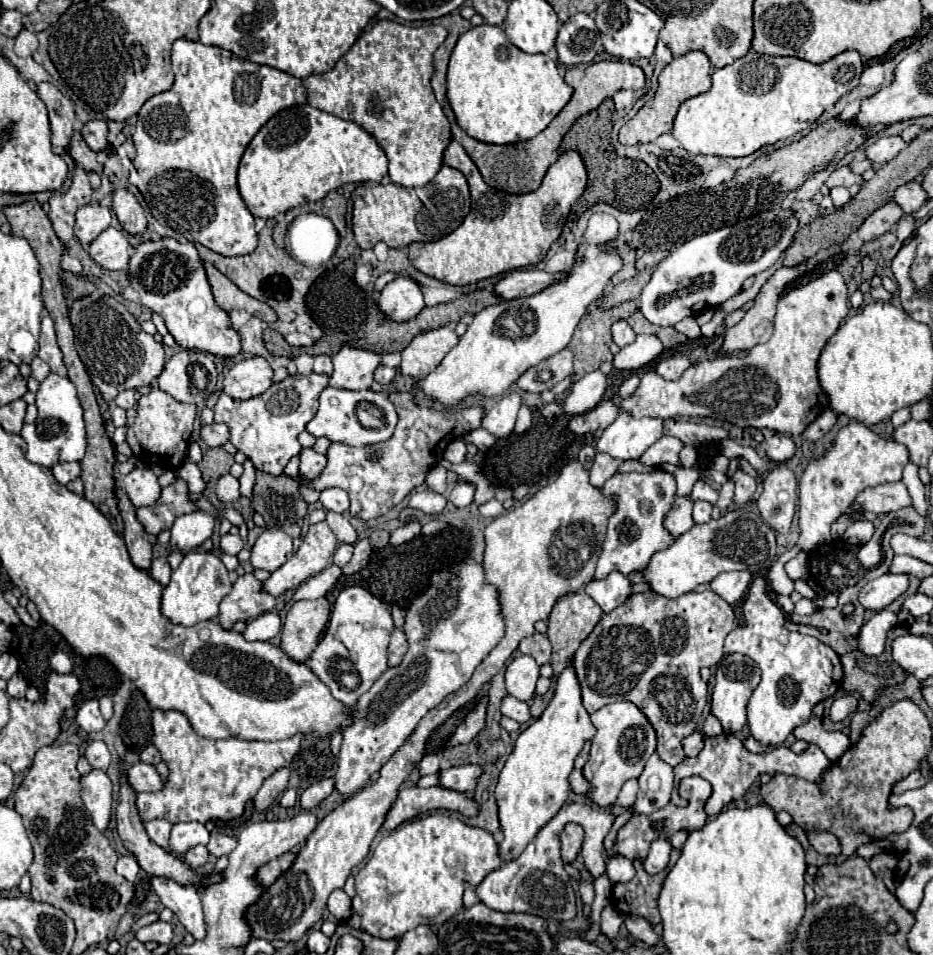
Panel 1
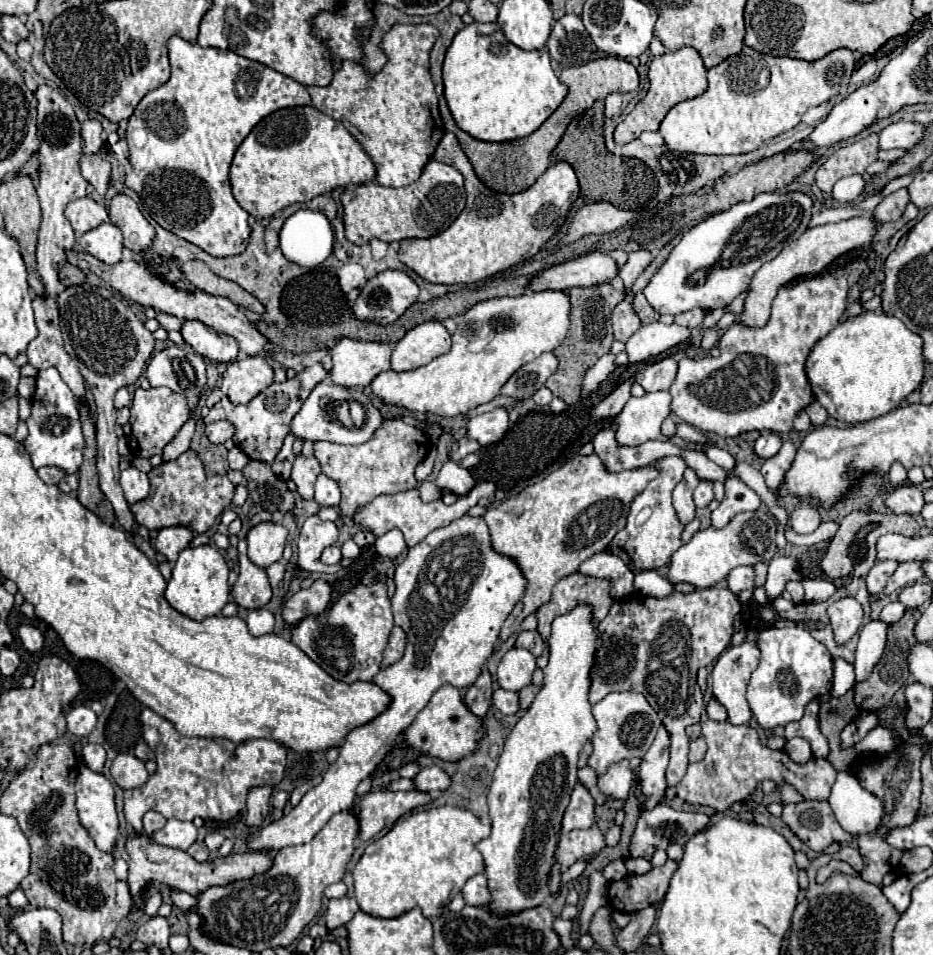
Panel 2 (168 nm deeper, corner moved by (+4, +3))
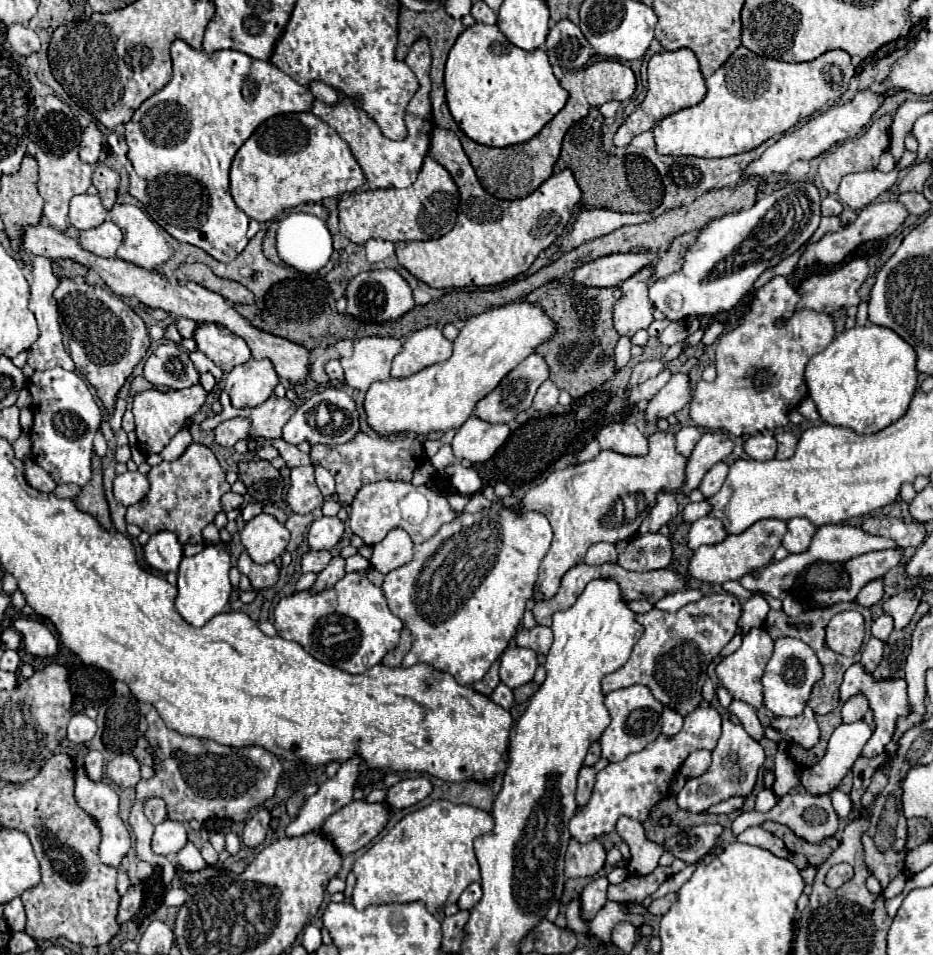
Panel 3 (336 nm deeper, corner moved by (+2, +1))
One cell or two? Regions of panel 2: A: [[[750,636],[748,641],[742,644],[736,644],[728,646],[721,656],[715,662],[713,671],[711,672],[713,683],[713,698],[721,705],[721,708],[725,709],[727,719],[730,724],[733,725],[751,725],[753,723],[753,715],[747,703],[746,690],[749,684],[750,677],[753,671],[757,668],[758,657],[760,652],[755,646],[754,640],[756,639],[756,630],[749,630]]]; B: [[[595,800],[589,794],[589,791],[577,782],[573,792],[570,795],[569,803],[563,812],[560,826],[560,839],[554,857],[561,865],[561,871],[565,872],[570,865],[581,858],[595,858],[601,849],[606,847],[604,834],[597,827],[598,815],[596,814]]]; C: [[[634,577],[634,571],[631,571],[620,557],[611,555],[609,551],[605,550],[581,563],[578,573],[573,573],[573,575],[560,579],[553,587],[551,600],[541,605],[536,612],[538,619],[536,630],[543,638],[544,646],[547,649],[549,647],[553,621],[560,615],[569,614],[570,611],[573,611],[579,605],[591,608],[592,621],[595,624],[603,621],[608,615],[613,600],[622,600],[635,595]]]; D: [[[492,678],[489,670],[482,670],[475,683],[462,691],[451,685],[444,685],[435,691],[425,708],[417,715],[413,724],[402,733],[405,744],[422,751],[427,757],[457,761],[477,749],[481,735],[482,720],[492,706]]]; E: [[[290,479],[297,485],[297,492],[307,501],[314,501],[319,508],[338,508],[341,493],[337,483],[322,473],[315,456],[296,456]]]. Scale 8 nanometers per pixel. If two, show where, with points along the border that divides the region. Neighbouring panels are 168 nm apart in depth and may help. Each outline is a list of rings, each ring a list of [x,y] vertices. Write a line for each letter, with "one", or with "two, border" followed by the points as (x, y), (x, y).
A: one
B: two, border (596, 826), (593, 825), (584, 829), (575, 828), (561, 833)
C: two, border (578, 573), (595, 576), (598, 579), (605, 579), (609, 584), (608, 594), (612, 600)
D: two, border (463, 691), (461, 697), (464, 704), (481, 720)
E: two, border (321, 472), (313, 485), (313, 500)

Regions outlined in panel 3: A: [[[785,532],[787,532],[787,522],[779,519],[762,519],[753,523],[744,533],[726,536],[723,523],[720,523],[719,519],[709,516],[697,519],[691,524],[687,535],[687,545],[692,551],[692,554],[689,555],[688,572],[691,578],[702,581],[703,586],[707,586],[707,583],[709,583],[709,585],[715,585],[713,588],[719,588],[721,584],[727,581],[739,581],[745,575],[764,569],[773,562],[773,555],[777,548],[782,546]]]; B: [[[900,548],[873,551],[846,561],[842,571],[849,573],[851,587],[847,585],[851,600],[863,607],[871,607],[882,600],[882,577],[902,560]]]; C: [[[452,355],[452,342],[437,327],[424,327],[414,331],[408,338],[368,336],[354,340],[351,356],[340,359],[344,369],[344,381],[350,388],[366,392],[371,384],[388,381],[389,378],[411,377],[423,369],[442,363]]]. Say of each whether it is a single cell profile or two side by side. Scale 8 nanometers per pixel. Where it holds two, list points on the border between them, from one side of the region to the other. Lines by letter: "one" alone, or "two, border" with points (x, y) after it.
A: two, border (726, 538), (715, 544), (699, 546), (692, 552)
B: two, border (881, 578), (871, 580), (856, 595), (854, 600)
C: two, border (404, 339), (402, 349), (391, 361), (390, 377)

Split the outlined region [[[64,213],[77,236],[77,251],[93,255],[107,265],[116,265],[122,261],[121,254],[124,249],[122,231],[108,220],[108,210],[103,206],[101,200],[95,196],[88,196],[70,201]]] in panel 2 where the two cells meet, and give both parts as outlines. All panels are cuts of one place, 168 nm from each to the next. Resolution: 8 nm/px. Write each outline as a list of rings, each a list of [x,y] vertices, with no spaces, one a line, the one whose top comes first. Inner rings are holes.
[[[95,196],[70,201],[64,213],[77,237],[83,236],[84,233],[95,229],[95,227],[99,227],[109,218],[108,210],[103,206],[101,200]]]
[[[110,220],[87,231],[76,240],[77,251],[93,255],[107,265],[116,265],[122,261],[123,242],[122,231]]]

